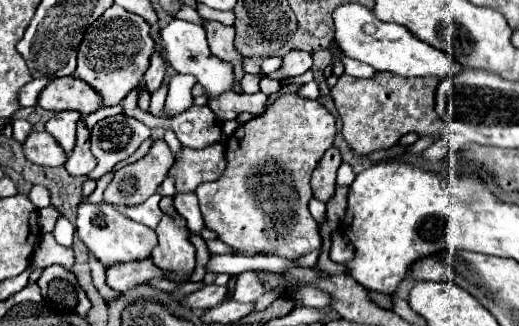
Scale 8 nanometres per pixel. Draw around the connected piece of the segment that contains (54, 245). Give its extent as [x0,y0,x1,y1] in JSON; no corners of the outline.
[34,232,74,270]

